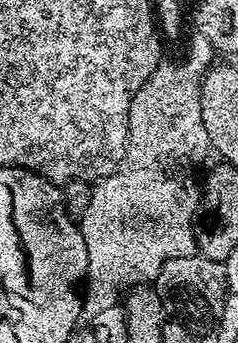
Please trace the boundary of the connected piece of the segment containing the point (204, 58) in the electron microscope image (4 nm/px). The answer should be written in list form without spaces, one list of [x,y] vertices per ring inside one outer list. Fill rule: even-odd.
[[[195,32],[191,37],[186,61],[190,65],[202,66],[191,73],[162,71],[147,83],[140,95],[136,95],[128,115],[128,143],[124,147],[124,155],[120,155],[120,159],[116,159],[116,163],[90,185],[92,203],[88,206],[88,215],[80,218],[80,224],[90,248],[88,284],[94,288],[95,310],[115,308],[117,301],[114,300],[117,297],[119,300],[134,281],[157,274],[169,257],[189,253],[195,248],[194,212],[198,205],[194,202],[194,189],[190,186],[190,172],[216,153],[210,117],[207,115],[207,86],[216,71],[210,64],[216,58],[216,50],[208,39],[204,39],[204,35]]]

